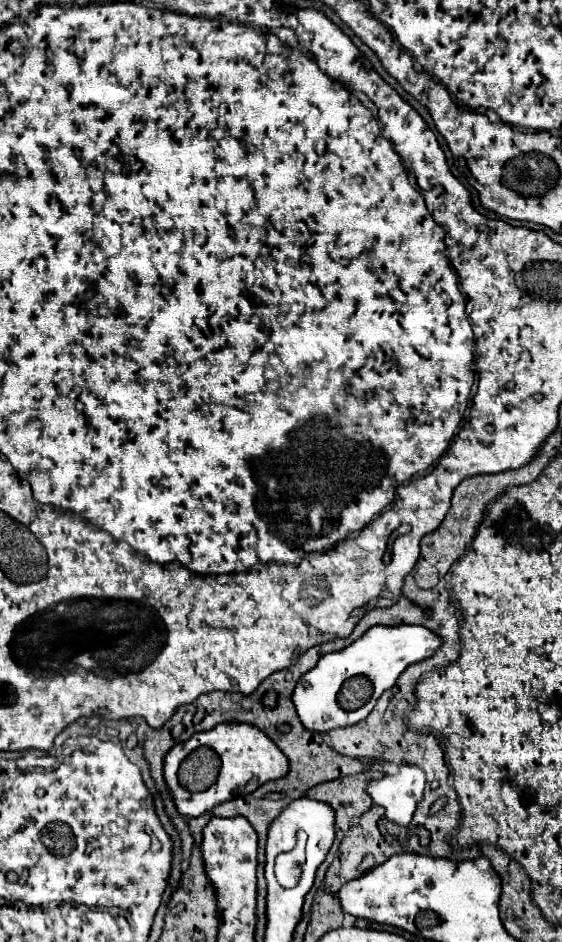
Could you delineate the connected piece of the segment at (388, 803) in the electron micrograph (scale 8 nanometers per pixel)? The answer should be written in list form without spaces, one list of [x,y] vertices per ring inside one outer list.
[[[401,766],[395,776],[367,782],[367,794],[385,794],[383,806],[389,820],[411,820],[417,802],[423,798],[423,788],[425,772],[417,766]]]

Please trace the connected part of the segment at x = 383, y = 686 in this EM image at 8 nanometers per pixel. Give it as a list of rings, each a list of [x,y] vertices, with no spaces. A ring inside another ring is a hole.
[[[407,624],[373,626],[361,638],[351,642],[347,648],[343,648],[339,652],[323,654],[319,658],[317,666],[301,676],[301,680],[297,682],[295,692],[293,692],[293,704],[297,708],[299,720],[303,722],[303,726],[307,730],[313,730],[313,732],[329,732],[333,728],[351,726],[351,724],[361,722],[373,710],[377,698],[385,690],[393,688],[399,674],[409,664],[415,664],[419,660],[433,656],[433,652],[439,646],[441,646],[439,636],[435,636],[431,630],[427,630],[423,626],[407,626]],[[351,676],[365,676],[373,684],[373,694],[365,706],[361,706],[359,710],[353,710],[353,712],[347,712],[347,710],[339,708],[337,694],[341,690],[341,684]]]

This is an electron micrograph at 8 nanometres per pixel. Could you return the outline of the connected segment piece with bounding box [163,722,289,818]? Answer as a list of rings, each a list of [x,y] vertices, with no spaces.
[[[219,724],[217,726],[217,734],[213,732],[213,744],[217,738],[217,754],[221,758],[221,770],[217,776],[217,782],[205,790],[205,792],[187,792],[179,786],[177,782],[177,770],[179,764],[183,762],[185,756],[189,756],[189,750],[185,750],[185,744],[177,744],[169,750],[169,754],[165,756],[165,764],[163,764],[163,776],[167,780],[167,788],[171,792],[171,798],[175,802],[175,808],[181,816],[185,818],[197,818],[205,812],[209,812],[211,808],[215,808],[217,804],[223,804],[231,798],[249,794],[253,790],[257,790],[261,784],[271,782],[271,780],[279,780],[289,772],[289,762],[283,756],[283,752],[279,752],[279,748],[275,748],[273,740],[267,738],[267,734],[263,734],[259,728],[249,726],[249,724]]]

